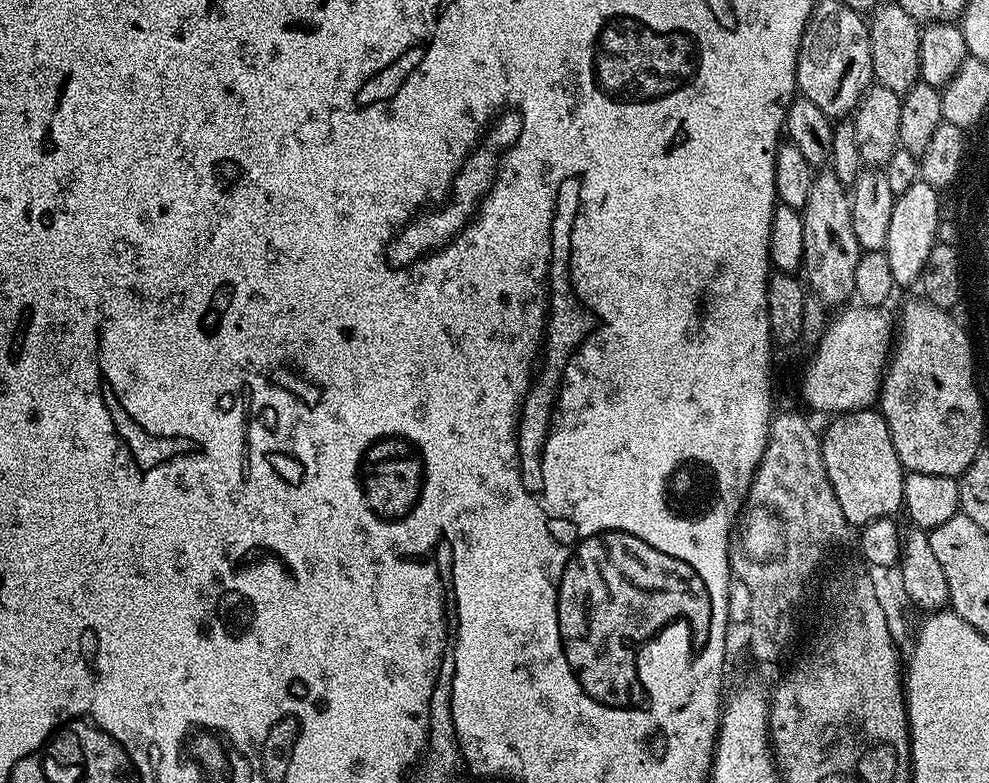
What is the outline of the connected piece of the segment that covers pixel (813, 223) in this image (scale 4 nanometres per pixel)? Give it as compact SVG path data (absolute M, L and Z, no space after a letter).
M820 170L813 175L810 198L802 210L802 215L804 217L803 279L811 295L813 292L822 303L836 304L835 306L847 305L850 298L856 295L854 270L858 270L862 249L858 246L858 238L854 238L849 189L836 177L835 172Z

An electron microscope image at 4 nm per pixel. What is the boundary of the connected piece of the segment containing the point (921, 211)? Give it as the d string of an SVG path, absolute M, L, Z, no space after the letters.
M922 179L916 181L906 194L897 196L894 202L894 214L890 214L890 234L886 234L885 254L890 262L890 271L894 273L897 286L916 284L924 272L926 258L930 250L938 243L940 230L941 193Z

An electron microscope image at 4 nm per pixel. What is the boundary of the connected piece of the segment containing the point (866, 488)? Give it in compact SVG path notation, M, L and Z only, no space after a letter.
M875 407L859 408L857 412L842 412L831 417L828 429L820 438L822 462L834 486L834 498L842 506L849 525L863 526L895 517L904 507L904 478L906 470L894 450L890 426L883 412Z

